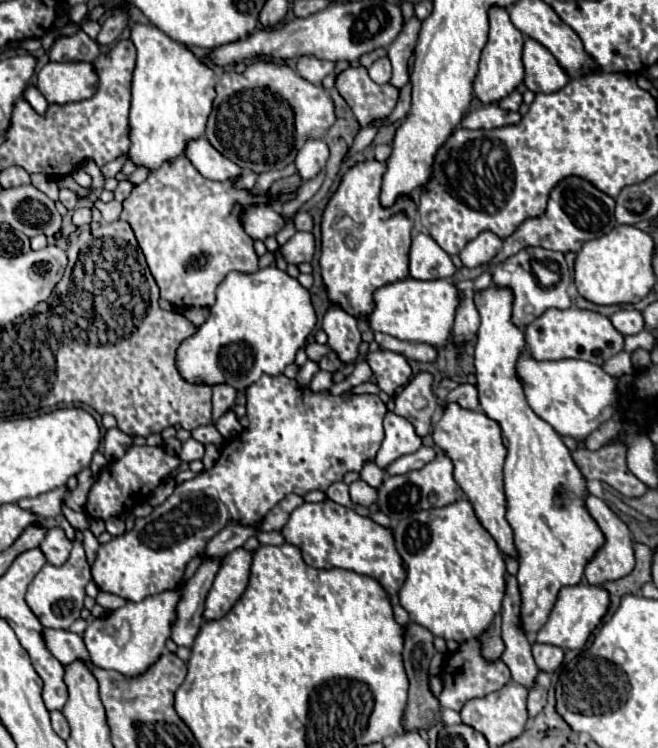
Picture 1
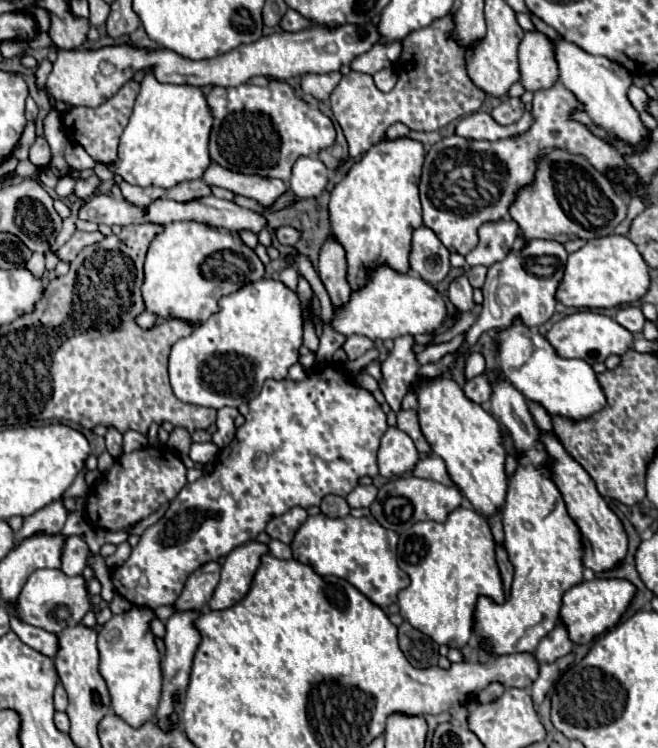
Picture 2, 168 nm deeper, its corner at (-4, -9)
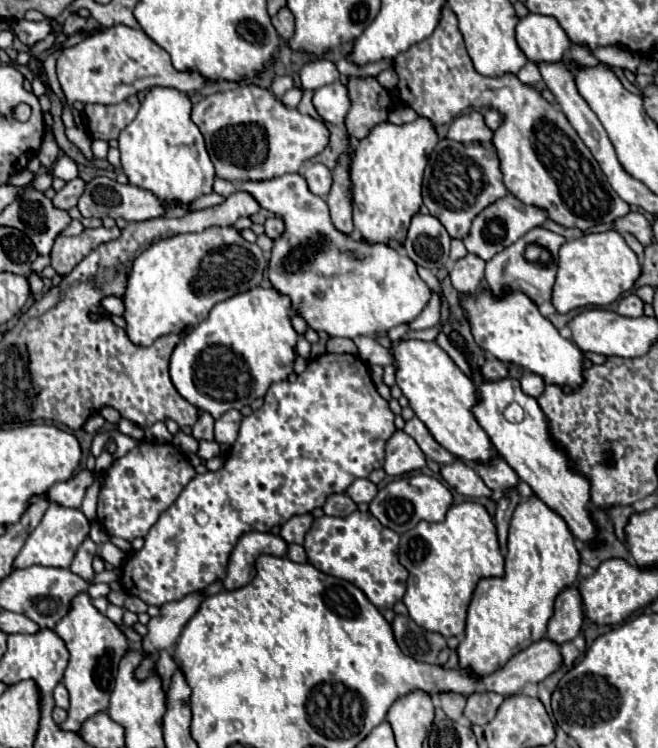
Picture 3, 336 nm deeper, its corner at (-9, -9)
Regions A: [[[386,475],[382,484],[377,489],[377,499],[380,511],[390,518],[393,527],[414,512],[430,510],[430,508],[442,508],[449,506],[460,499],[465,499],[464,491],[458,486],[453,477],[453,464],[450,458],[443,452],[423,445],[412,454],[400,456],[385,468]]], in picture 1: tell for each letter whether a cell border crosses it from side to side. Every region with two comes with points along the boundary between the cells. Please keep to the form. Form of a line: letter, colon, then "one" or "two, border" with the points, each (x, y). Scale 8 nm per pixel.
A: two, border (437, 452), (431, 461), (428, 461), (421, 467), (411, 469), (403, 474), (386, 474)

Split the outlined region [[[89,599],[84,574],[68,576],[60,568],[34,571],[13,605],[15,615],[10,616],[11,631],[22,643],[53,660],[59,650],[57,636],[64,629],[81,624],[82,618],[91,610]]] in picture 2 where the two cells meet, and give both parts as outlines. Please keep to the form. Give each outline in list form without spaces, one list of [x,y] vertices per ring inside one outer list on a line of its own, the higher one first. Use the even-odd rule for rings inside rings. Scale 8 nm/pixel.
[[[39,569],[27,579],[13,608],[22,622],[59,635],[64,629],[81,624],[82,618],[91,610],[84,574],[68,576],[61,569]]]
[[[16,615],[10,616],[10,628],[11,631],[16,633],[22,643],[39,651],[45,657],[53,660],[58,655],[59,641],[54,633],[30,626],[22,622]]]

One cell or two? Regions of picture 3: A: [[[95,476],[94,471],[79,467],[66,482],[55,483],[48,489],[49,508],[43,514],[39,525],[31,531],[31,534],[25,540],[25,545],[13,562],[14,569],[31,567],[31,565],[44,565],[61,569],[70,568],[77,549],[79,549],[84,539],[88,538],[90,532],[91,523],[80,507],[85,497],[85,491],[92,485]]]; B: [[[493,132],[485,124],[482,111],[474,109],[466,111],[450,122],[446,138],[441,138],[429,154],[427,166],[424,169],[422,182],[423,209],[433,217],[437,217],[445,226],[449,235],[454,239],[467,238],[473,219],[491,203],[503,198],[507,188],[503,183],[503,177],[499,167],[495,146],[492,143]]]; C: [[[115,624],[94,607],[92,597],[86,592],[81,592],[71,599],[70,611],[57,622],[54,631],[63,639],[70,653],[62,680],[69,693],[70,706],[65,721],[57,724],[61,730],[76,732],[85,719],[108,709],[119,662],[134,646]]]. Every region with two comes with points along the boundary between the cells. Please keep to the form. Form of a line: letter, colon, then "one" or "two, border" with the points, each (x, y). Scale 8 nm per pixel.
A: two, border (50, 502), (58, 502), (66, 506), (79, 508)
B: two, border (446, 138), (461, 142), (477, 140), (488, 140), (491, 142)
C: one

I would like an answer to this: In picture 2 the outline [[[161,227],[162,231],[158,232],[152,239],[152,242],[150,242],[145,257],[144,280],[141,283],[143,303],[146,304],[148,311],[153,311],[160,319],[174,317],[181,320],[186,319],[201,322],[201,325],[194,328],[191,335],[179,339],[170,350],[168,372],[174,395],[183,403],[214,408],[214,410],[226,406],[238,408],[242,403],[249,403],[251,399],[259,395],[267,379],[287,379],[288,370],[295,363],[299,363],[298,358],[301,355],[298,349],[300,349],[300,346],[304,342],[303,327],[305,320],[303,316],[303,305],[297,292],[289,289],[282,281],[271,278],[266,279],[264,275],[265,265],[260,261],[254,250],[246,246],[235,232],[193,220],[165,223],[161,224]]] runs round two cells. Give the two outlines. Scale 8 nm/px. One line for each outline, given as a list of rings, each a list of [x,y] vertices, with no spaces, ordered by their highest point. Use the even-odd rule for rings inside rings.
[[[193,220],[165,223],[161,224],[161,227],[162,231],[155,235],[148,246],[144,262],[144,280],[141,283],[146,309],[153,311],[160,319],[174,317],[196,322],[206,321],[211,315],[219,313],[218,301],[224,295],[265,278],[265,265],[235,232]]]
[[[271,278],[224,295],[218,306],[219,313],[174,343],[168,366],[172,390],[180,401],[214,410],[249,403],[260,394],[267,379],[287,379],[288,370],[299,363],[305,323],[297,292]]]

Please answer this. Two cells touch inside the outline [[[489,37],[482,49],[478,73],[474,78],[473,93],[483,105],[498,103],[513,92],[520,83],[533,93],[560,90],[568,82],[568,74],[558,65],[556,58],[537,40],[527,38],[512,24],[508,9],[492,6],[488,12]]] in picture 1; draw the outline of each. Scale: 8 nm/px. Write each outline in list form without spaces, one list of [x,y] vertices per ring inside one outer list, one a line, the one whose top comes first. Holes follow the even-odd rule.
[[[492,6],[488,12],[489,37],[482,49],[479,60],[478,73],[474,78],[473,93],[483,105],[498,103],[505,96],[513,92],[524,81],[524,66],[522,63],[522,49],[525,37],[512,24],[508,9]]]
[[[525,37],[522,49],[526,89],[533,93],[560,90],[568,82],[568,74],[558,65],[556,58],[537,40]]]

